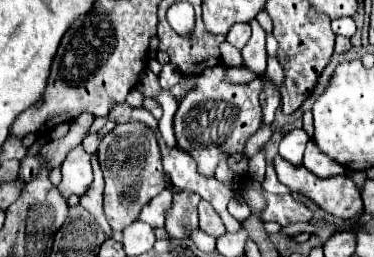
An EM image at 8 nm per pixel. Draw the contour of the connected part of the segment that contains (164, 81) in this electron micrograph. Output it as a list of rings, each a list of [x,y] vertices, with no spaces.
[[[167,63],[167,65],[163,67],[161,75],[159,75],[159,83],[161,83],[163,89],[171,89],[173,85],[179,83],[179,77],[181,77],[181,73],[177,71],[177,67],[173,67],[171,63]]]

